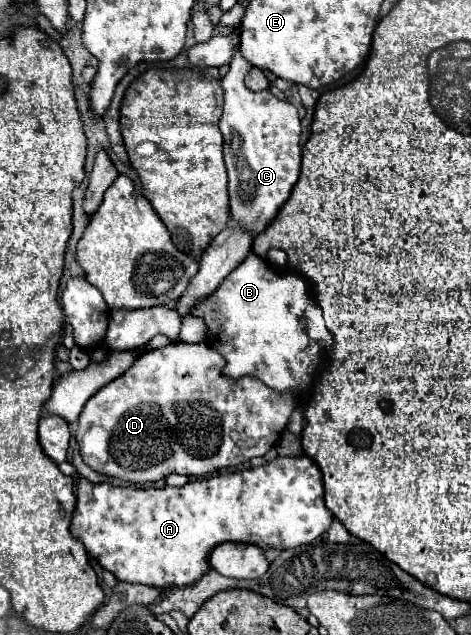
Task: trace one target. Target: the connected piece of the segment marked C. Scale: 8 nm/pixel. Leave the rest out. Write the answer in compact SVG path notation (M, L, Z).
M238 46L230 60L228 74L220 80L224 90L224 112L220 130L224 134L224 162L228 168L230 216L240 220L250 232L262 232L288 200L300 176L300 118L288 100L278 100L270 90L252 92L244 86L244 76L252 64L242 60Z

